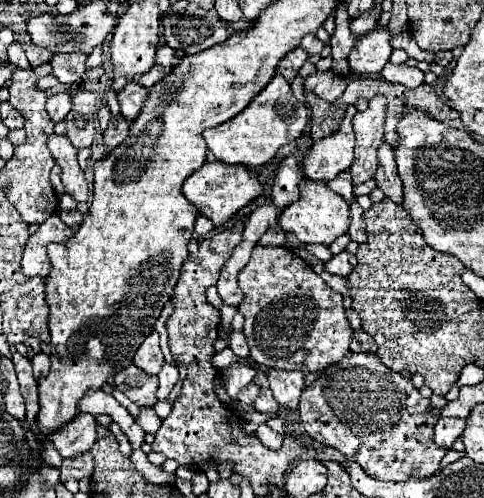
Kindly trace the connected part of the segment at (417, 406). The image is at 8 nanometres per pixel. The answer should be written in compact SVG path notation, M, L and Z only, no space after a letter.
M346 353L340 363L324 369L318 381L314 381L310 389L302 391L298 411L306 433L314 441L338 449L350 461L356 461L366 471L366 475L380 481L430 477L438 473L440 461L448 451L446 447L434 443L434 425L440 417L440 409L434 407L430 399L422 397L410 379L404 379L400 373L388 369L374 353Z

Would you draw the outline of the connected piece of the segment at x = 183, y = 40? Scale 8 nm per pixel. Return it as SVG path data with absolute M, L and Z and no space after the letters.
M188 5L184 11L166 11L160 17L160 27L162 27L162 37L164 43L176 51L184 51L184 53L198 53L204 49L210 49L216 43L224 43L232 33L236 31L246 31L250 29L252 23L248 21L238 21L238 23L226 23L218 17L216 9L204 11L196 5Z

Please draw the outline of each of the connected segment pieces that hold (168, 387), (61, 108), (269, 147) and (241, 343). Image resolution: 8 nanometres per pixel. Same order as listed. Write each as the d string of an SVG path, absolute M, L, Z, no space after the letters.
M164 363L162 371L158 373L158 379L160 379L160 387L158 387L158 393L156 393L158 401L166 401L168 395L170 395L170 391L172 391L172 387L174 387L174 383L178 381L178 369L176 369L176 365Z
M58 93L54 97L48 97L46 111L50 113L50 117L52 117L54 123L64 121L66 115L70 113L70 109L72 109L72 97L68 93Z
M274 75L268 87L262 89L242 113L238 113L236 117L232 117L222 125L206 129L202 135L206 139L208 149L214 153L218 161L230 165L262 167L274 161L282 145L298 139L306 131L306 125L308 125L306 105L302 105L292 95L290 83L286 83L280 75Z
M232 331L230 335L230 349L238 355L238 357L248 357L248 343L242 331Z

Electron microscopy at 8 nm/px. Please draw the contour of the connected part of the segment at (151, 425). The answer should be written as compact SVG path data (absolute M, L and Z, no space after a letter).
M140 407L140 413L134 419L142 425L146 433L156 433L156 429L160 429L162 425L162 419L154 413L152 407Z

